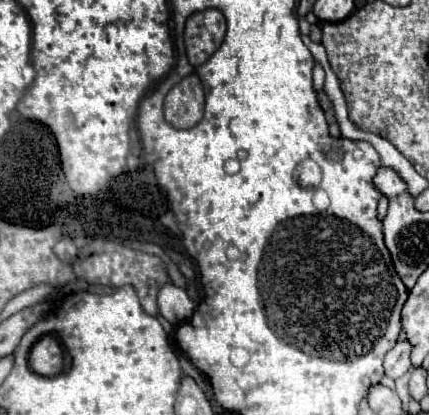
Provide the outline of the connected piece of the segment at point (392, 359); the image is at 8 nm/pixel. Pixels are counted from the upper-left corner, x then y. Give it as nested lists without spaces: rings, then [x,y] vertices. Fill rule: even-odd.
[[[399,341],[399,343],[385,355],[385,361],[383,361],[385,375],[391,377],[391,379],[397,379],[397,377],[405,375],[407,369],[411,367],[409,353],[411,353],[409,341]]]

